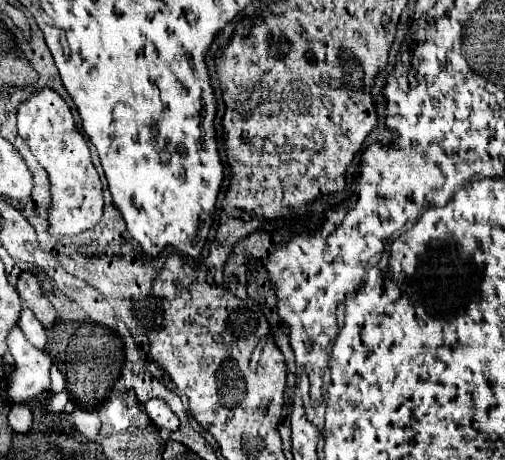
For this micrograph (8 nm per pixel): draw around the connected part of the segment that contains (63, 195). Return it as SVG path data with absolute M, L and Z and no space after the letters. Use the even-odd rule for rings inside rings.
M41 88L17 106L17 132L49 176L49 236L75 236L93 228L103 214L101 180L91 164L89 146L75 128L69 104L51 88Z

